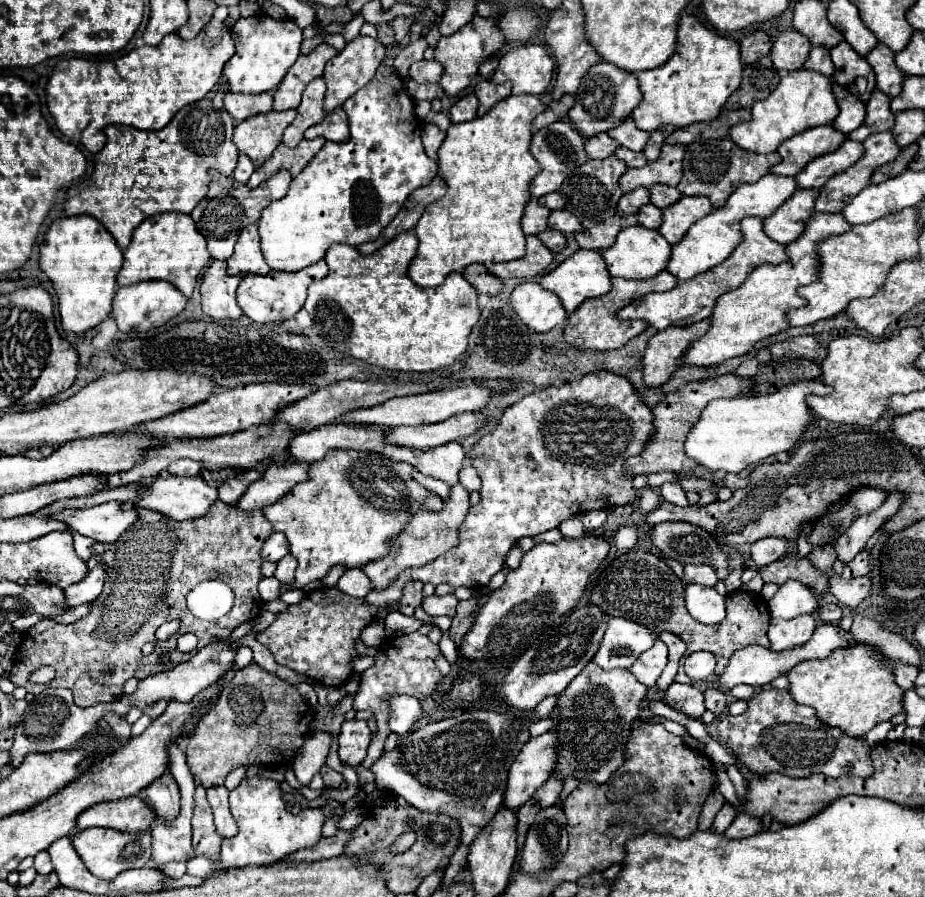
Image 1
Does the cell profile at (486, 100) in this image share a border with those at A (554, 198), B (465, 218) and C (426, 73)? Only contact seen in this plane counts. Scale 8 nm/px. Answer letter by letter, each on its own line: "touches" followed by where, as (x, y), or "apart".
A: apart
B: touches (494, 105)
C: apart

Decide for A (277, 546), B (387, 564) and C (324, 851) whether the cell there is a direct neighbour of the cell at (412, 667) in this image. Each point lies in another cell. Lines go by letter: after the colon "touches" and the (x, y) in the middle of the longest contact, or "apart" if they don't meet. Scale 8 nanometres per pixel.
A: apart
B: apart
C: apart

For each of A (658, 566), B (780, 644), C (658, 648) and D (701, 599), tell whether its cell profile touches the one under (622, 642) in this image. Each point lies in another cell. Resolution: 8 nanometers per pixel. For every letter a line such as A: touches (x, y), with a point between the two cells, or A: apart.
A: touches (636, 623)
B: apart
C: touches (642, 652)
D: apart

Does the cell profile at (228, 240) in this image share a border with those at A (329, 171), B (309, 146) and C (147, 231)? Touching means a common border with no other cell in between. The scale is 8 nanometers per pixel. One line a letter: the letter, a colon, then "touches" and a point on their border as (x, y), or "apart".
A: touches (275, 200)
B: touches (269, 177)
C: touches (202, 235)

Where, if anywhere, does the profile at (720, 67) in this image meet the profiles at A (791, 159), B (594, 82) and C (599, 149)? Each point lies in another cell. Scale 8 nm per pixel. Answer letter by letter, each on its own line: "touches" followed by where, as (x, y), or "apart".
A: apart
B: touches (640, 93)
C: apart

